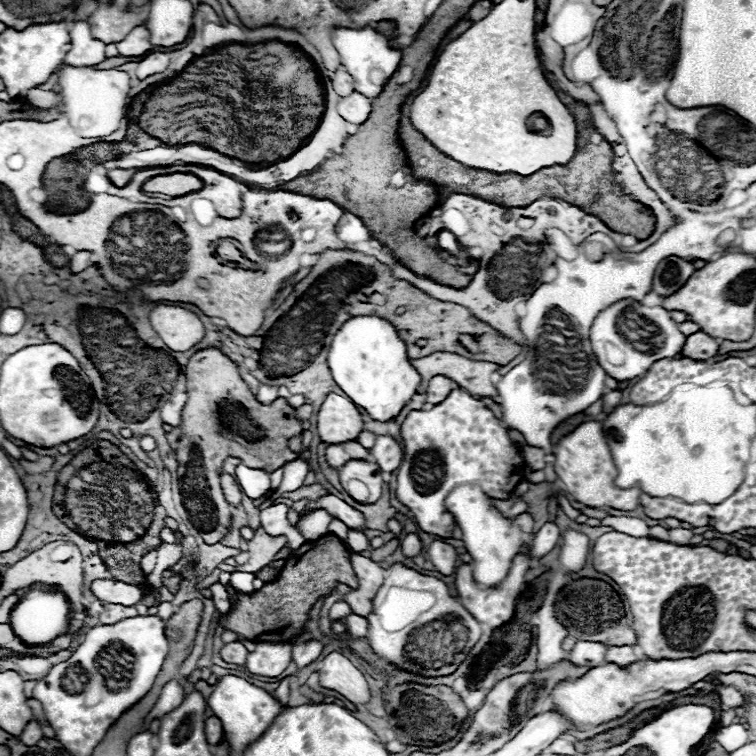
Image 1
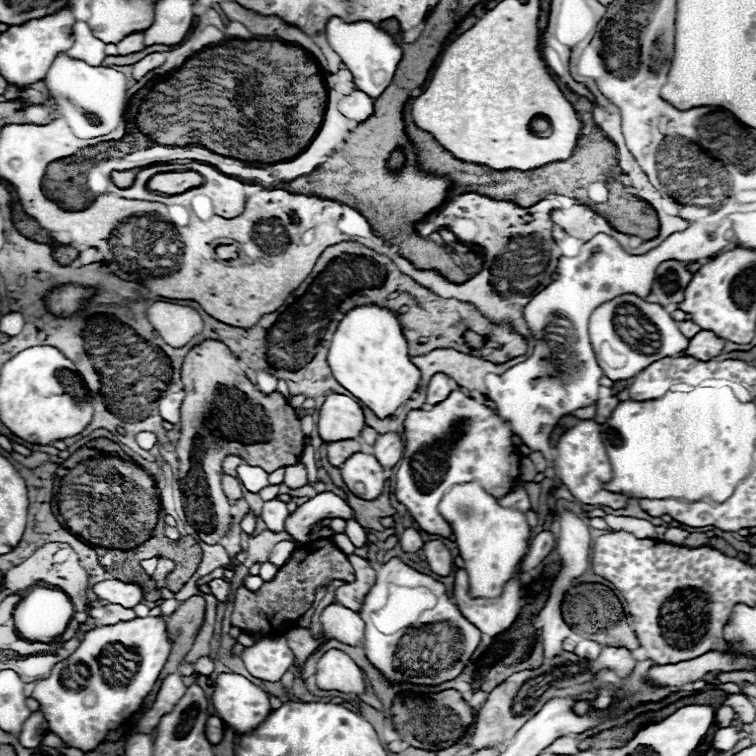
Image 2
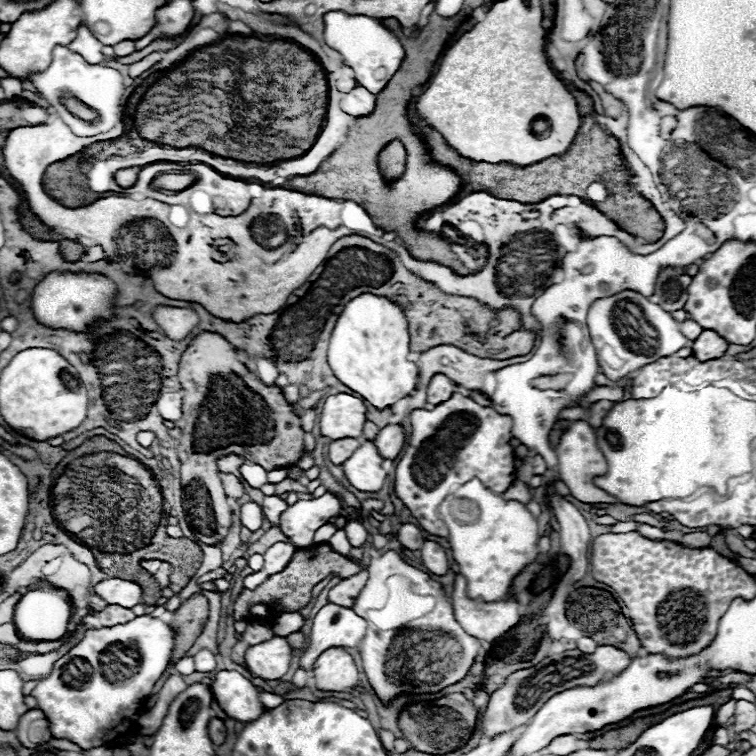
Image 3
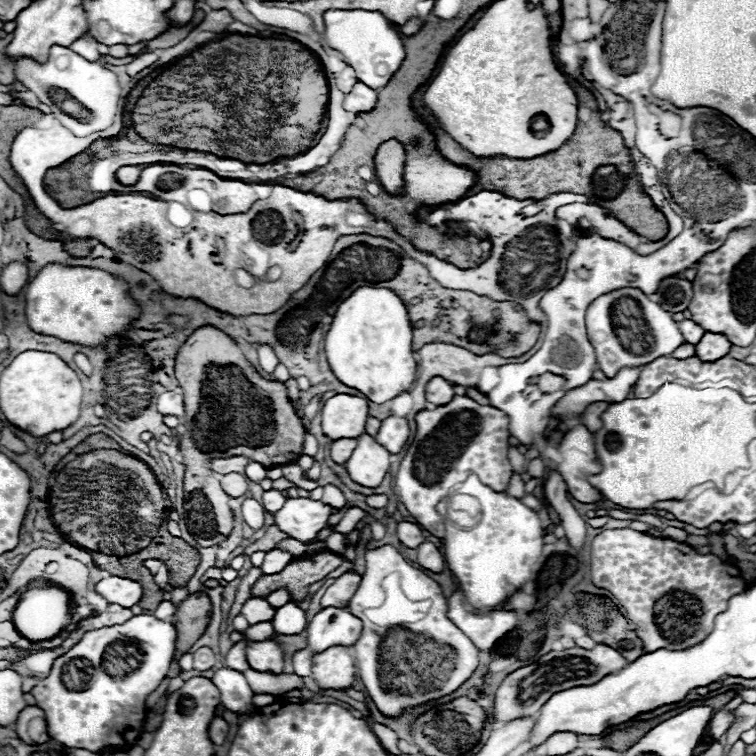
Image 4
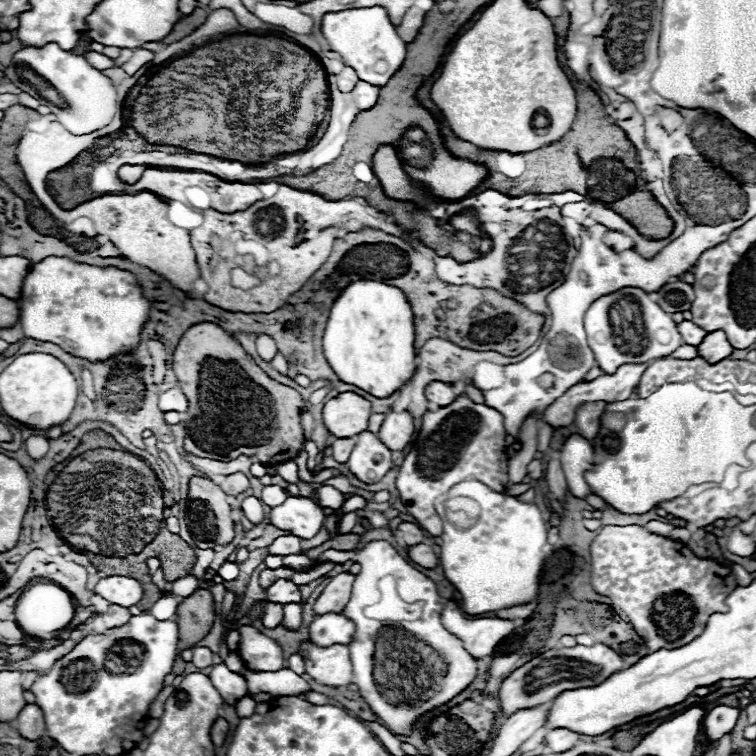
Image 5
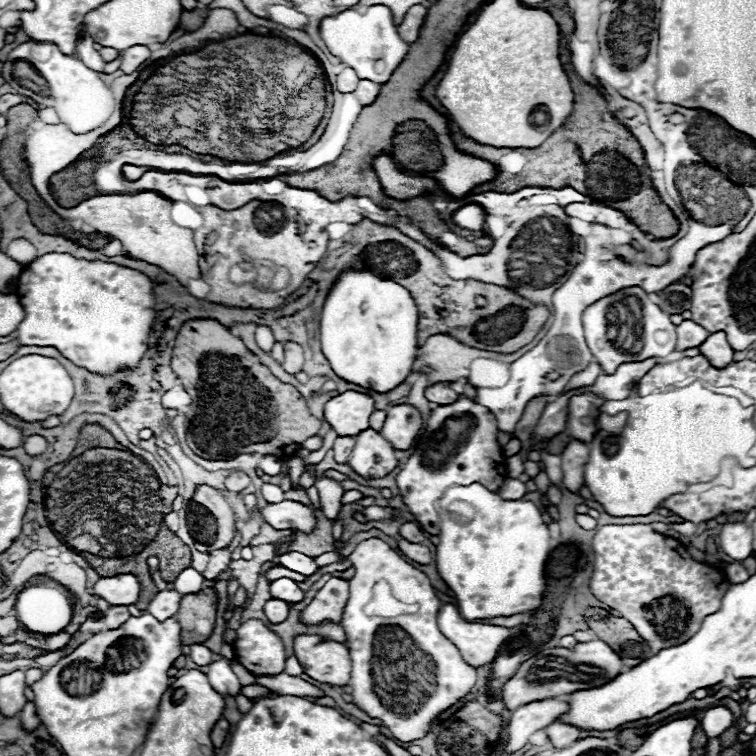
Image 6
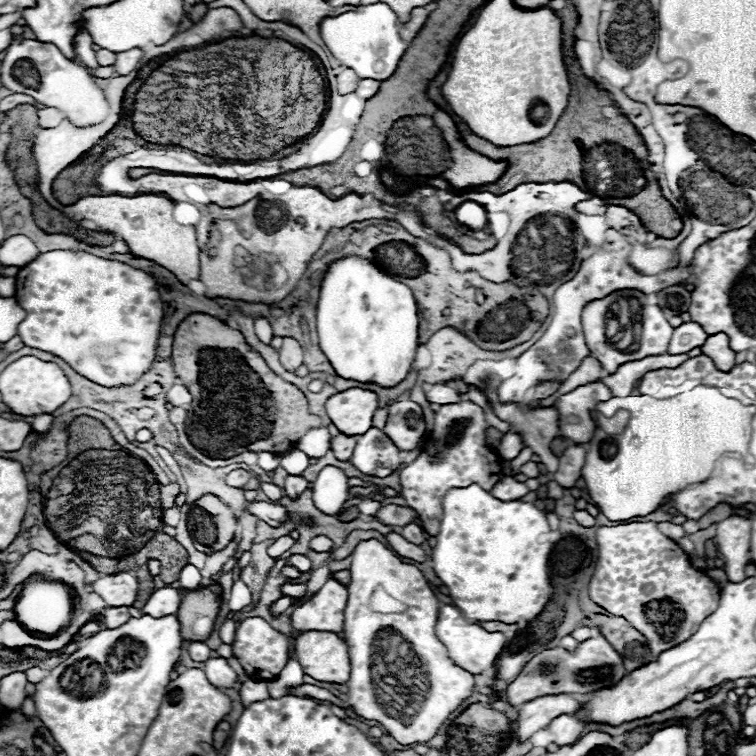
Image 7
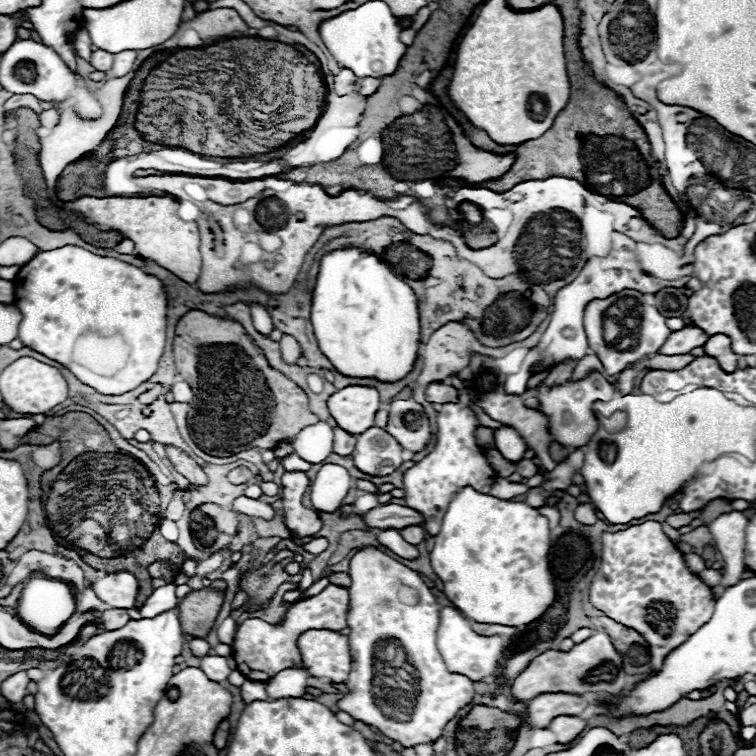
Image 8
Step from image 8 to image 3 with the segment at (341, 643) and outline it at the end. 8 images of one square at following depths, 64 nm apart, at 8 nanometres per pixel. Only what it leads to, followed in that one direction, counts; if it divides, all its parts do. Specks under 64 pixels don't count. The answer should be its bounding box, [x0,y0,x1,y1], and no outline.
[314,648,358,692]

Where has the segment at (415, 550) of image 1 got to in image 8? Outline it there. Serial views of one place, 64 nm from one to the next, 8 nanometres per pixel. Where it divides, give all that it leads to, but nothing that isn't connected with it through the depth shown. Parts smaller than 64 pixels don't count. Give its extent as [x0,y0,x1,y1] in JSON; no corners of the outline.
[400,524,426,544]

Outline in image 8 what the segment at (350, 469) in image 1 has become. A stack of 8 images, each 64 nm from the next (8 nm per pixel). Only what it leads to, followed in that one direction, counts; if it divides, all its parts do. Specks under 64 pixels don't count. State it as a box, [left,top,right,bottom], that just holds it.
[352,426,402,476]

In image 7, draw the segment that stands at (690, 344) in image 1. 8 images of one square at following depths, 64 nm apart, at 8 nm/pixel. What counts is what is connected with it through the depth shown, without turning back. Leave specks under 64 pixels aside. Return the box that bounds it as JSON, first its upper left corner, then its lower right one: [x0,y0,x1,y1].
[700,332,736,372]

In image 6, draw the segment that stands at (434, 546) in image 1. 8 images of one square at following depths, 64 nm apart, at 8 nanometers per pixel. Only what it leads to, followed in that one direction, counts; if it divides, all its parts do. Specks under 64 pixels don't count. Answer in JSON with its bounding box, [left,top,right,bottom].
[398,540,432,564]

